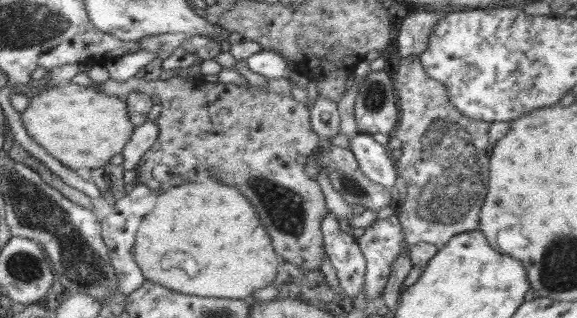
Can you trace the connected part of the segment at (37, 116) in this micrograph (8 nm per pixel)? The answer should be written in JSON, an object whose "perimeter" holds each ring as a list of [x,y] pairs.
{"perimeter":[[[58,85],[32,97],[30,102],[29,107],[21,113],[23,127],[48,155],[73,170],[109,164],[111,157],[122,153],[135,129],[129,122],[125,98],[109,96],[89,86]]]}

